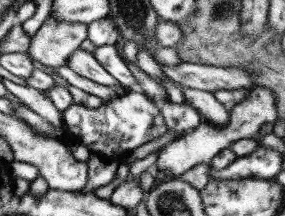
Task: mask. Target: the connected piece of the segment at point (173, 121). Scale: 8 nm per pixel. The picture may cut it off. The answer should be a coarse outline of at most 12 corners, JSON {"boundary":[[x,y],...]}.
{"boundary":[[188,102],[159,106],[165,126],[193,130],[204,117]]}

